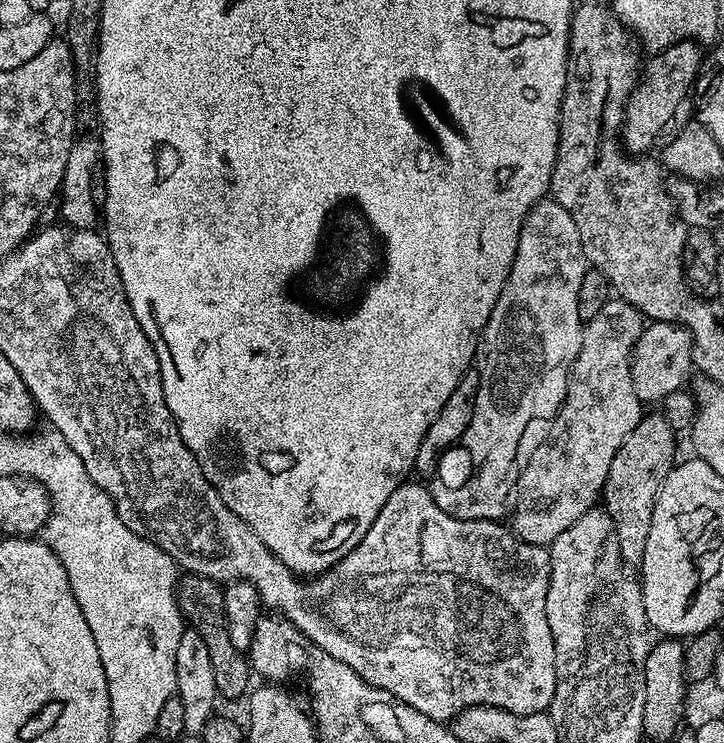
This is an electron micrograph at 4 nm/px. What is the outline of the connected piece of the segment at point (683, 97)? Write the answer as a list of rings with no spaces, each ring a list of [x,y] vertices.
[[[683,40],[669,48],[661,48],[659,52],[649,55],[643,65],[640,79],[636,81],[636,89],[630,94],[628,105],[624,108],[624,126],[622,129],[622,144],[629,153],[648,154],[651,148],[663,149],[666,144],[678,134],[694,116],[694,102],[688,95],[696,84],[696,75],[701,75],[702,65],[706,56],[701,45],[695,40]]]

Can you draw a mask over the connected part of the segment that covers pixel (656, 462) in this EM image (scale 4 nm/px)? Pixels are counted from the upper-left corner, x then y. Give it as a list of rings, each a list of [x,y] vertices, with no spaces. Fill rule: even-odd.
[[[659,411],[649,416],[648,413],[641,415],[638,426],[626,434],[626,442],[618,446],[618,454],[614,454],[614,462],[610,462],[610,474],[606,474],[602,493],[602,507],[616,524],[616,537],[625,565],[639,566],[644,561],[646,538],[650,534],[658,490],[662,490],[662,482],[666,482],[678,460],[676,438],[677,433]]]

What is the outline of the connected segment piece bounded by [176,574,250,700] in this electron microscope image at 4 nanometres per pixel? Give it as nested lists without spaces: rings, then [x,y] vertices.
[[[184,574],[176,581],[176,605],[184,616],[187,627],[197,632],[202,642],[206,642],[206,651],[210,654],[210,663],[214,669],[214,686],[217,697],[224,699],[225,696],[228,700],[236,700],[240,695],[243,697],[249,691],[250,665],[247,655],[236,649],[230,642],[226,614],[223,610],[223,594],[224,588],[217,581],[205,576]]]

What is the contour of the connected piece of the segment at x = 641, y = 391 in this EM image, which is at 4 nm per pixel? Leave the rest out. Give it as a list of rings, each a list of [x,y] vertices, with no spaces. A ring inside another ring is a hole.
[[[651,321],[632,347],[631,361],[632,381],[638,398],[642,402],[662,402],[668,394],[683,389],[693,375],[692,335],[681,324]]]

